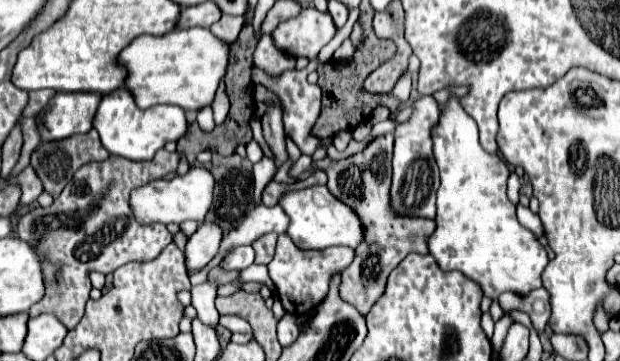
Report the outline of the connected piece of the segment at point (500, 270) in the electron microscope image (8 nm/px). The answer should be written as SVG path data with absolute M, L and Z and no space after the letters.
M452 97L444 113L440 115L438 127L432 131L434 139L434 155L438 161L440 187L438 199L436 199L436 231L428 237L428 251L438 261L442 271L460 271L470 281L478 283L484 297L498 299L498 295L510 291L518 297L526 297L530 291L542 287L540 285L540 273L548 265L546 249L538 243L534 233L524 229L516 219L516 207L506 197L506 181L508 181L508 165L500 155L492 155L482 149L478 141L478 129L476 121L460 109L460 103L456 97Z

